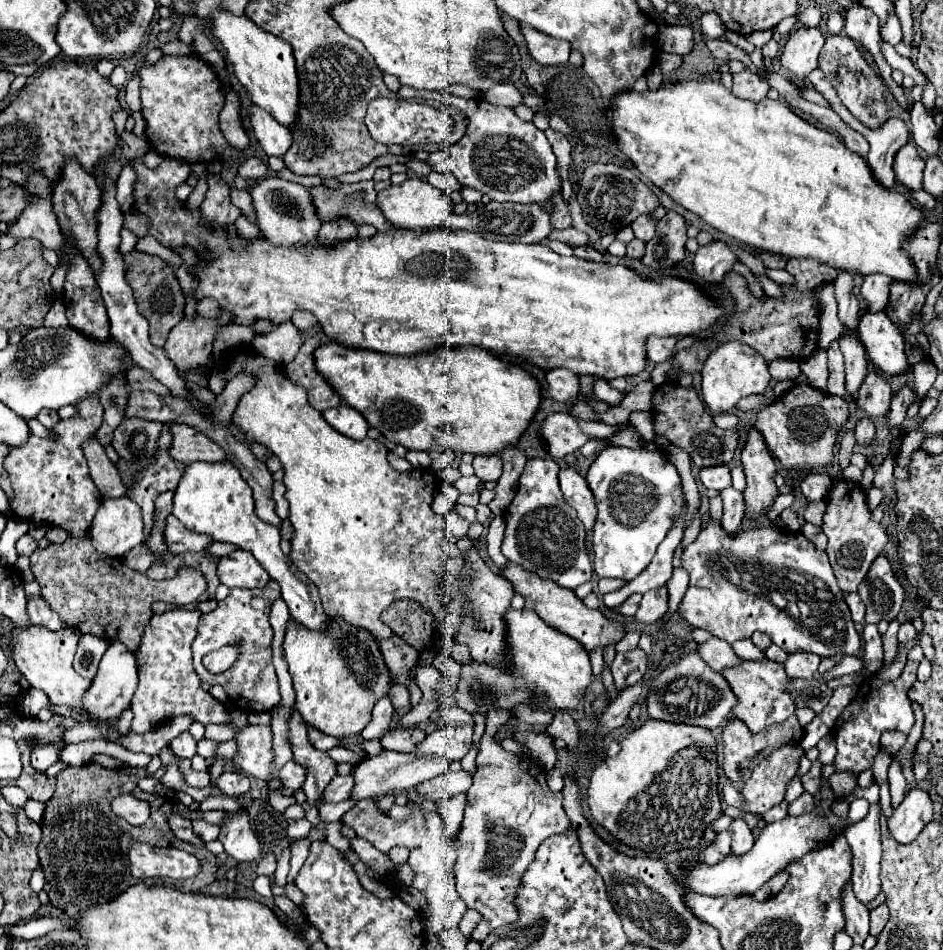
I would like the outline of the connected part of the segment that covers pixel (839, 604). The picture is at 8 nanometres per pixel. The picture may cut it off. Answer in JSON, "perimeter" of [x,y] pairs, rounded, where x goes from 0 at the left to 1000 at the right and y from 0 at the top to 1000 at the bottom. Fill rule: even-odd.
{"perimeter":[[[753,547],[753,552],[740,562],[738,571],[725,579],[723,596],[732,604],[732,617],[719,644],[734,659],[747,661],[774,678],[795,672],[797,665],[810,665],[834,686],[863,686],[872,693],[914,691],[914,672],[906,661],[876,581],[865,579],[850,560],[836,560],[823,554],[802,554],[780,562],[770,562],[759,547]]]}

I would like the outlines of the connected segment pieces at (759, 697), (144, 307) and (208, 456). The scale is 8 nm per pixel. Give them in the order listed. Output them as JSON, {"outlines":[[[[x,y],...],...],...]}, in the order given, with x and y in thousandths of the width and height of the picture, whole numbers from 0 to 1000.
{"outlines":[[[[804,695],[804,697],[787,697],[778,703],[766,707],[768,714],[774,718],[774,724],[783,733],[783,743],[778,745],[778,754],[785,756],[797,771],[810,768],[819,762],[829,762],[838,756],[844,747],[842,733],[836,728],[838,712],[834,709],[831,701],[819,695]]],[[[146,263],[131,267],[131,272],[134,272],[134,297],[142,305],[146,328],[159,339],[159,360],[163,364],[174,364],[180,347],[195,335],[195,309],[191,305],[187,286],[172,272]]],[[[185,446],[182,448],[185,465],[182,465],[182,482],[195,488],[204,488],[210,484],[218,486],[240,486],[240,476],[235,469],[231,469],[221,457],[214,457],[214,453],[206,453],[199,446]]]]}

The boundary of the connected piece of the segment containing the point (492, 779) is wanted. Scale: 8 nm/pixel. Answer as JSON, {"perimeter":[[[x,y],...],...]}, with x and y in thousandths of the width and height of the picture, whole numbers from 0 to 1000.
{"perimeter":[[[520,747],[515,754],[515,773],[511,775],[505,798],[507,811],[496,832],[492,865],[484,884],[484,937],[496,956],[507,958],[511,966],[517,968],[520,979],[549,968],[545,941],[558,912],[562,912],[571,891],[579,882],[604,872],[604,863],[596,848],[596,836],[581,829],[577,811],[566,800],[549,798],[524,781],[528,762],[537,762],[539,758],[541,752],[537,752],[537,747]]]}

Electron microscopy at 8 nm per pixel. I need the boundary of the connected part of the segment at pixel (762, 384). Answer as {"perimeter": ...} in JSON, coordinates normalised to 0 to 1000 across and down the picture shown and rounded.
{"perimeter":[[[770,360],[759,366],[744,389],[744,419],[755,434],[774,434],[780,429],[783,421],[795,415],[810,415],[817,408],[819,396],[814,389],[814,381],[802,373],[795,364],[787,360]]]}

